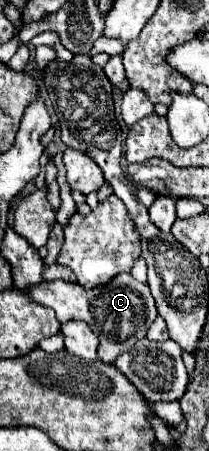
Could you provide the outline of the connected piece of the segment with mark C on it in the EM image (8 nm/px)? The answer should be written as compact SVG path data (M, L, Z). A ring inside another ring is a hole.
M119 274L111 282L97 288L83 288L79 284L53 280L41 282L39 286L31 286L25 294L41 306L49 306L55 310L59 322L69 320L85 320L93 332L99 336L99 358L107 364L113 364L115 358L135 346L137 340L145 338L149 326L157 318L157 308L147 284L139 284L131 274Z

